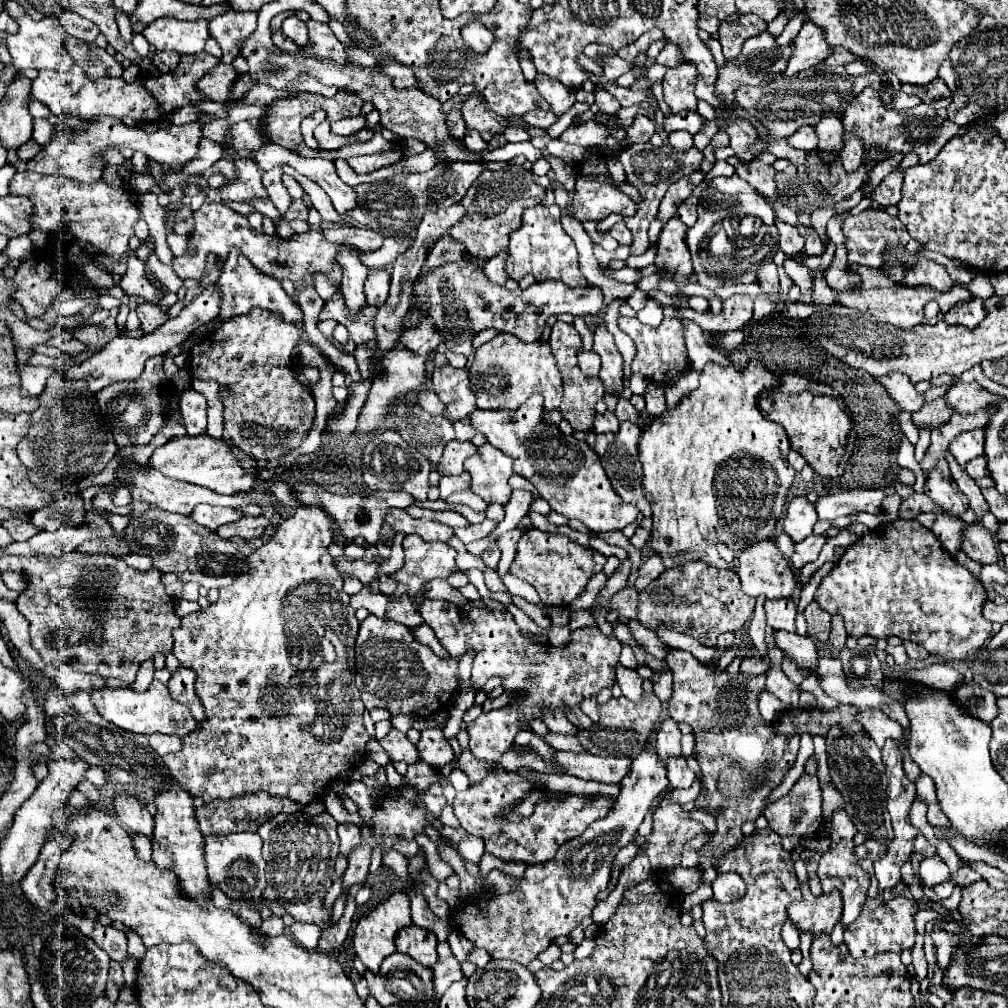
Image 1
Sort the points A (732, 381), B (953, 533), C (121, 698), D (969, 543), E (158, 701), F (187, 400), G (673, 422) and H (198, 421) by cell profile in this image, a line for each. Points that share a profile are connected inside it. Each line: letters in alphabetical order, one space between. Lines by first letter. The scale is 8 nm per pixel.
A G
B
C E
D
F H

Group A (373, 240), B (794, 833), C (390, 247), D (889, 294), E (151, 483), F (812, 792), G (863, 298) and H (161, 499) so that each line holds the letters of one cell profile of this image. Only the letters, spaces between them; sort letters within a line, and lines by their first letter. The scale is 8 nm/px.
A
B F
C
D G
E H

